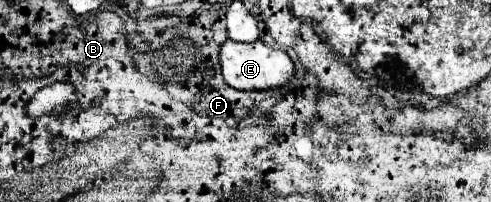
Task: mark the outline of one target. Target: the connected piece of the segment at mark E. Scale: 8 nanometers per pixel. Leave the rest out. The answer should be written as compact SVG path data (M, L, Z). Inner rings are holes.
M226 39L220 47L220 65L224 73L224 81L240 91L268 91L276 89L288 83L288 79L294 75L294 65L286 51L272 49L264 45L260 39L252 43L238 43L232 39Z

